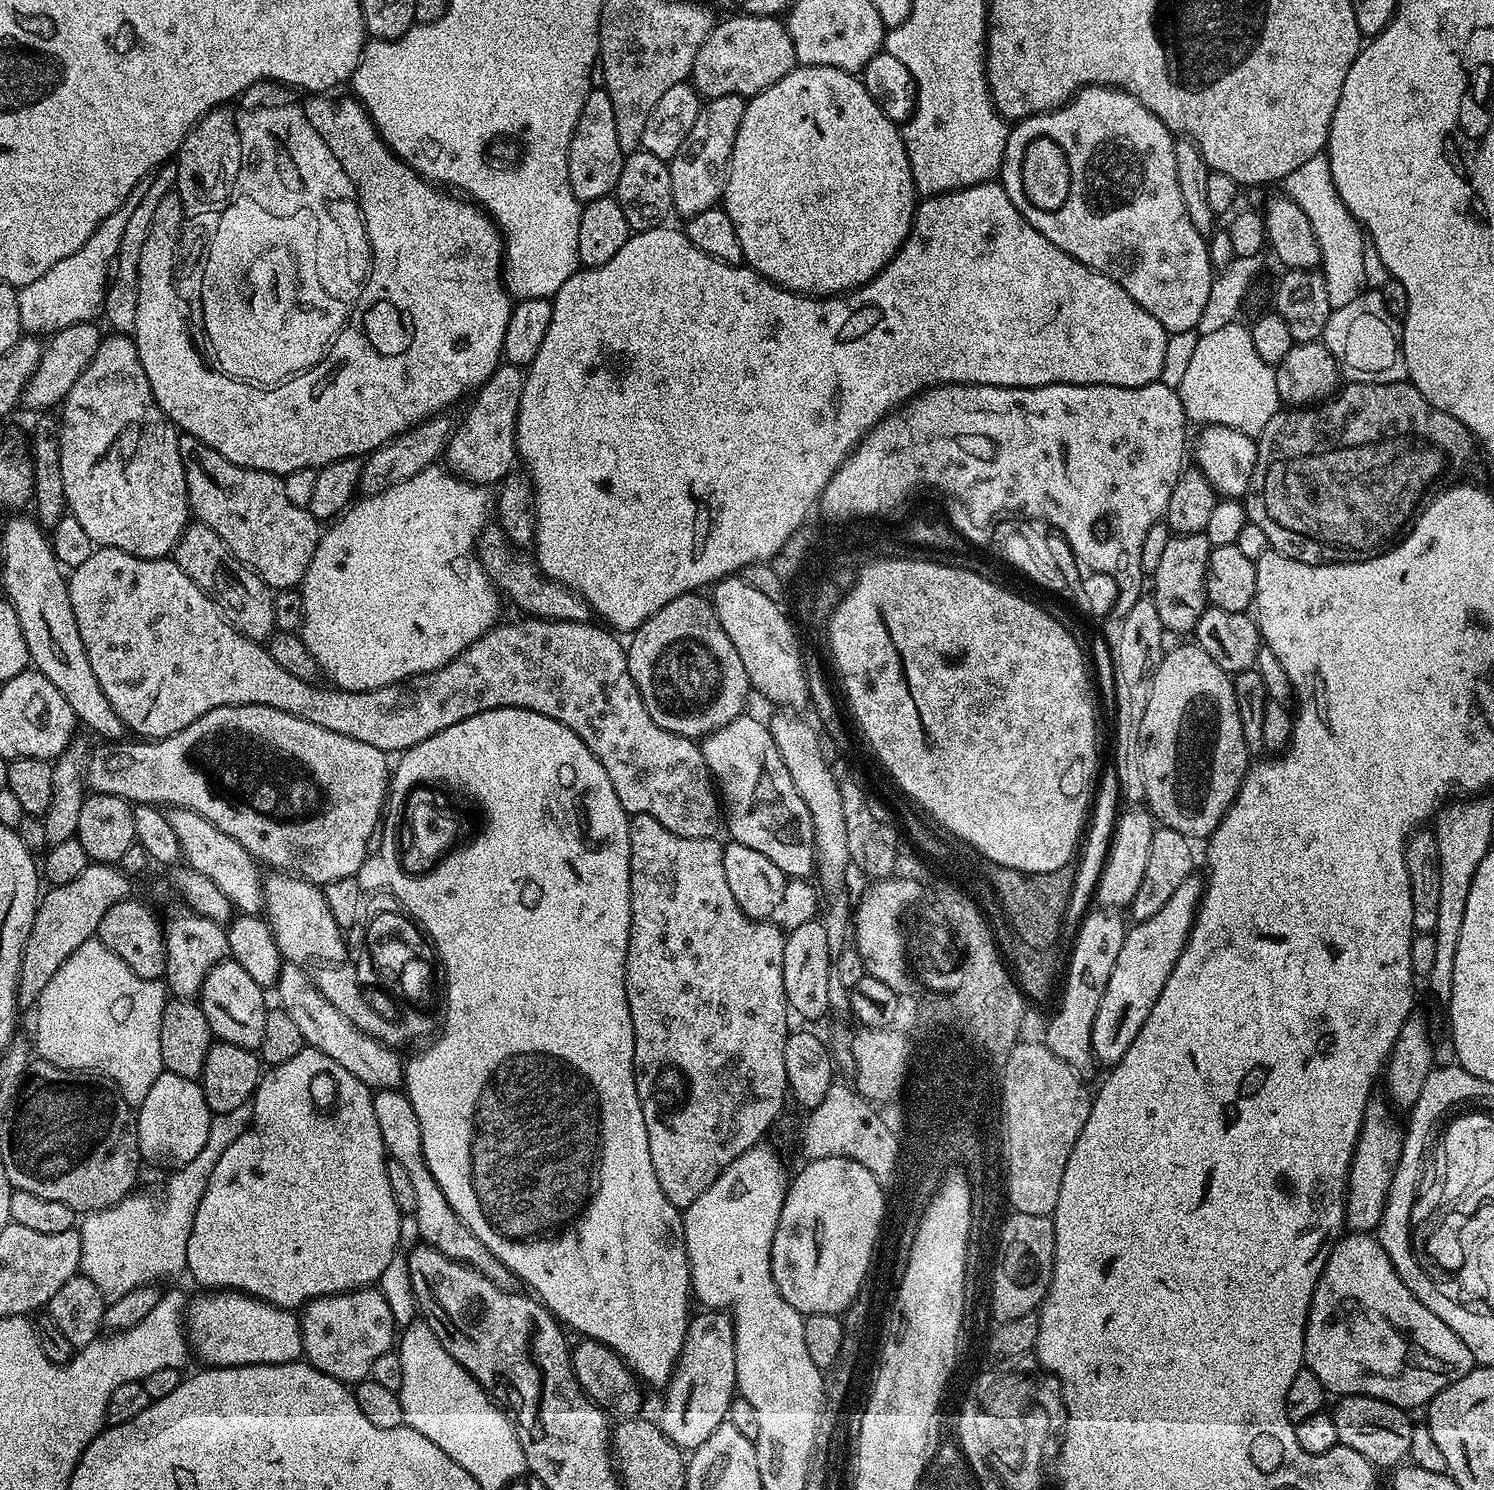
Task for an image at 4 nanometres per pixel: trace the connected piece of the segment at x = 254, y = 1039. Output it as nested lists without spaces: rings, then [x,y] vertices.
[[[225,958],[213,966],[210,974],[206,974],[198,1003],[217,1041],[256,1050],[262,1042],[262,1030],[266,1030],[266,1014],[269,1010],[269,1005],[264,1004],[264,996],[265,989],[260,988],[236,960]]]

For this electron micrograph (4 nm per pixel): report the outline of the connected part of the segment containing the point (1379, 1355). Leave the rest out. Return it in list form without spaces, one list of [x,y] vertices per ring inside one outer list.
[[[1344,1234],[1331,1245],[1328,1261],[1324,1263],[1324,1269],[1318,1278],[1316,1289],[1310,1302],[1308,1321],[1304,1331],[1304,1363],[1314,1374],[1318,1374],[1318,1378],[1325,1388],[1328,1389],[1329,1393],[1335,1394],[1337,1397],[1373,1396],[1379,1400],[1396,1404],[1399,1408],[1405,1410],[1413,1410],[1412,1408],[1420,1407],[1420,1409],[1423,1409],[1445,1386],[1453,1384],[1455,1380],[1462,1378],[1466,1374],[1470,1374],[1474,1367],[1474,1361],[1470,1350],[1466,1346],[1466,1342],[1462,1342],[1450,1326],[1446,1326],[1446,1323],[1442,1322],[1441,1318],[1432,1314],[1410,1292],[1407,1286],[1404,1285],[1403,1278],[1396,1273],[1396,1268],[1390,1262],[1386,1250],[1380,1245],[1379,1239],[1372,1234]]]

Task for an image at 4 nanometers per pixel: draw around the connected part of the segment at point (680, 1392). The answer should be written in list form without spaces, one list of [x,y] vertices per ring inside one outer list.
[[[708,1310],[689,1319],[688,1332],[684,1336],[683,1349],[673,1368],[672,1376],[665,1385],[666,1394],[660,1416],[656,1418],[663,1434],[681,1450],[695,1450],[706,1442],[711,1434],[725,1423],[729,1404],[736,1394],[736,1355],[734,1354],[734,1332],[731,1315],[724,1310]]]

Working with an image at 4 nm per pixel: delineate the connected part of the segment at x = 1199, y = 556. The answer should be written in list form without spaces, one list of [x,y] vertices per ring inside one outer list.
[[[1203,532],[1169,535],[1166,550],[1162,553],[1162,562],[1158,562],[1158,570],[1150,580],[1150,598],[1156,604],[1162,626],[1169,633],[1191,633],[1198,618],[1204,613],[1206,607],[1204,579],[1213,547]]]

